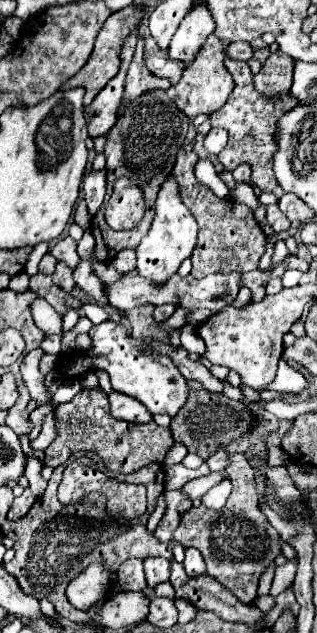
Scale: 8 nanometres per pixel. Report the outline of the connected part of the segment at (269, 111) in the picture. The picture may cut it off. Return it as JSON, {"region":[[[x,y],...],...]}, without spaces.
{"region":[[[231,60],[231,70],[229,72],[235,80],[235,88],[233,88],[229,100],[225,102],[225,106],[209,116],[211,126],[221,126],[229,132],[229,142],[221,150],[219,162],[229,172],[235,170],[235,166],[247,162],[251,166],[251,182],[255,186],[259,186],[261,190],[273,192],[277,198],[281,198],[285,192],[281,190],[281,186],[279,186],[279,182],[275,180],[275,174],[273,174],[273,154],[277,152],[275,132],[277,132],[279,118],[285,112],[293,110],[297,106],[297,102],[293,102],[293,98],[289,98],[289,94],[281,94],[281,98],[277,98],[277,102],[265,102],[265,98],[261,98],[253,90],[253,74],[251,74],[251,70],[245,62]]]}

